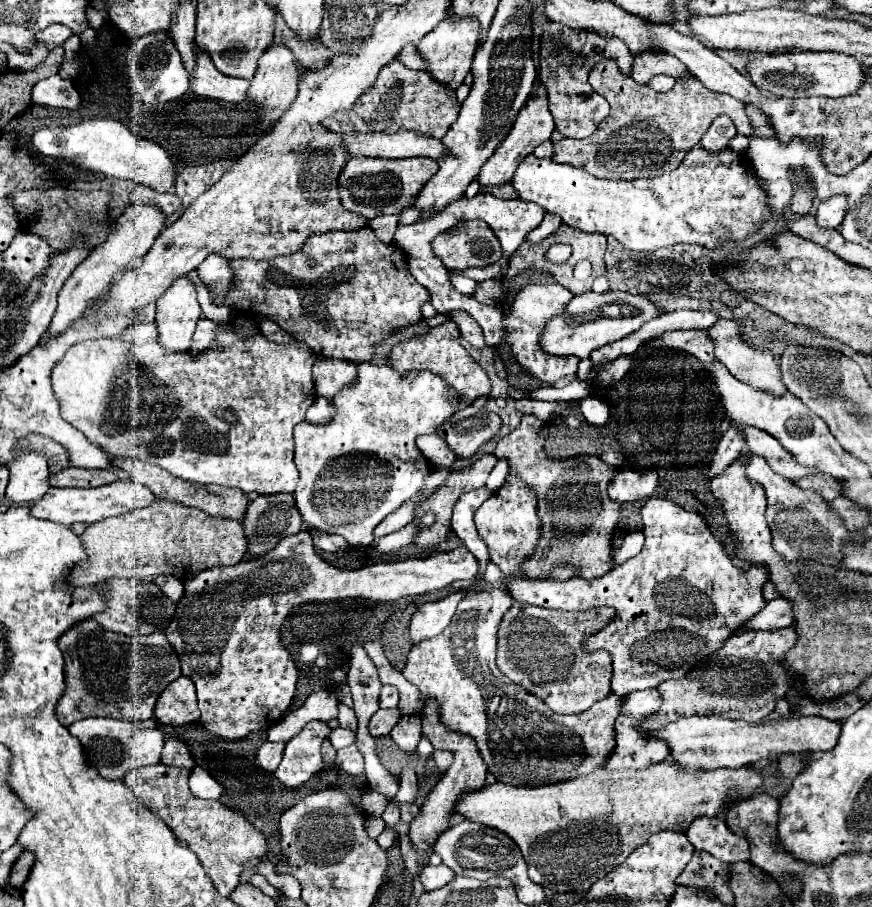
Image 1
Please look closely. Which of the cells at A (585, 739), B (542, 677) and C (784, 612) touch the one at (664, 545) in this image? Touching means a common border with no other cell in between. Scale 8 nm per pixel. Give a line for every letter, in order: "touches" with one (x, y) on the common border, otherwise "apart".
A: touches (504, 585)
B: touches (587, 636)
C: touches (749, 616)

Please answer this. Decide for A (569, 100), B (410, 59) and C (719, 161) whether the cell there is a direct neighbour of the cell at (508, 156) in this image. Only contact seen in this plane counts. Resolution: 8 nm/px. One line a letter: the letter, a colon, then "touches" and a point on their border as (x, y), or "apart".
A: touches (547, 104)
B: apart
C: touches (517, 164)

